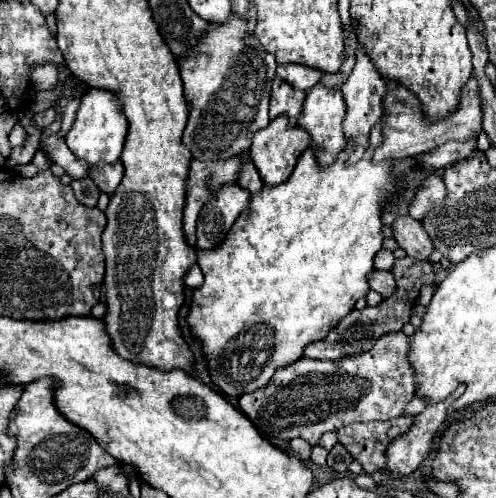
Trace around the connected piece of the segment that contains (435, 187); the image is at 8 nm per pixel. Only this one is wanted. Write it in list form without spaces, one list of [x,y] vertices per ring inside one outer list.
[[[427,176],[427,180],[423,180],[421,186],[417,188],[413,204],[409,206],[409,216],[421,220],[429,210],[433,210],[435,204],[441,204],[443,198],[445,198],[443,180],[439,176]]]

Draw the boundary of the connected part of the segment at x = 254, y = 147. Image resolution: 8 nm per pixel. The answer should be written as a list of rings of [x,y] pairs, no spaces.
[[[279,116],[275,120],[271,120],[271,124],[267,128],[255,132],[249,152],[251,152],[251,160],[253,160],[255,168],[261,174],[263,184],[265,186],[283,184],[291,176],[299,156],[309,148],[309,144],[311,144],[309,134],[305,130],[297,128],[297,126],[289,126],[289,118],[287,116]]]

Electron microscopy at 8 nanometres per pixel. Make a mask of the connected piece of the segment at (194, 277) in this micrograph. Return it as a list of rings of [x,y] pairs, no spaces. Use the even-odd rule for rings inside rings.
[[[193,264],[187,274],[185,274],[185,286],[189,288],[197,288],[203,284],[203,274],[201,274],[201,268],[197,264]]]

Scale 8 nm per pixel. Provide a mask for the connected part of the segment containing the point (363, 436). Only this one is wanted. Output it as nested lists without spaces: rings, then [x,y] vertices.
[[[399,416],[389,422],[351,424],[337,432],[339,442],[351,450],[353,460],[359,460],[363,472],[373,474],[385,466],[385,450],[393,438],[407,432],[413,424],[411,416]]]

